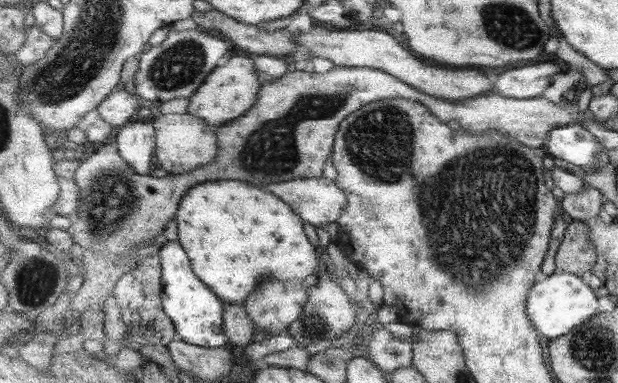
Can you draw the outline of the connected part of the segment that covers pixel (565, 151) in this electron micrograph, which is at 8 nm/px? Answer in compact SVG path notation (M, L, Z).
M570 124L550 131L545 145L554 157L585 170L598 169L598 147L602 146L595 135L582 124Z

